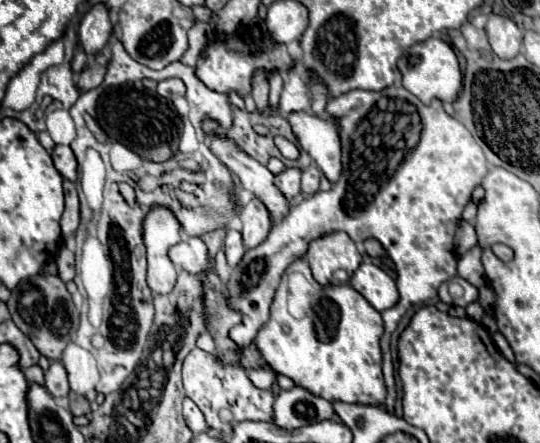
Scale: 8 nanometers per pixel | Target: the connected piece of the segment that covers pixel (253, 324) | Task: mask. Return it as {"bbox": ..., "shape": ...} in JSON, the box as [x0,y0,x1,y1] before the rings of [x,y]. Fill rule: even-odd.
{"bbox":[225,86,487,414],"shape":[[[389,86],[379,92],[351,90],[329,102],[327,112],[341,128],[341,178],[331,190],[317,192],[295,206],[271,228],[267,240],[247,250],[231,270],[225,290],[229,304],[241,310],[243,322],[231,328],[229,336],[239,346],[247,346],[257,336],[263,322],[269,320],[269,306],[285,268],[305,258],[309,242],[333,232],[349,234],[355,244],[375,238],[385,246],[399,276],[399,300],[393,308],[381,312],[385,330],[380,340],[387,387],[385,407],[395,414],[391,334],[413,304],[435,298],[439,286],[457,276],[457,258],[453,254],[455,230],[461,222],[463,208],[471,200],[473,188],[487,174],[487,162],[471,132],[457,118],[447,116],[439,100],[425,106],[405,88]]]}

